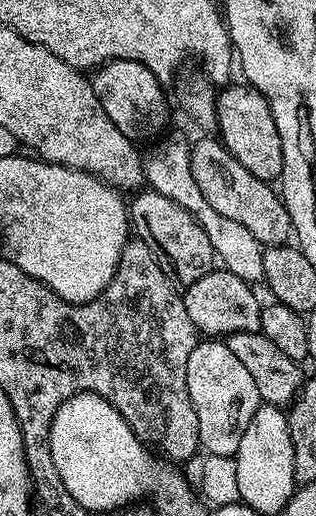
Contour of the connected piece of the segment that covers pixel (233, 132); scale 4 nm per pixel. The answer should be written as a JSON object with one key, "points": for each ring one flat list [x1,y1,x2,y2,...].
{"points":[[249,84,234,85,223,85,216,94,217,137,226,151,236,156,236,160,240,160,248,172,252,172,252,176,271,184,277,183,284,168,284,148,272,108,256,87]]}

